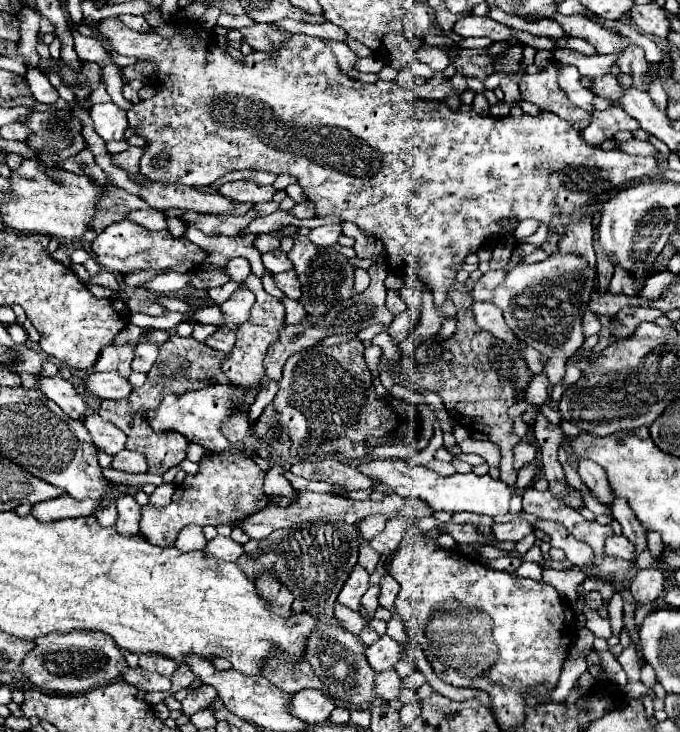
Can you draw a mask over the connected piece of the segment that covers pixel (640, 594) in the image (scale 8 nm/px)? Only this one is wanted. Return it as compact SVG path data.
M648 568L640 570L632 580L630 580L630 592L638 604L648 604L654 602L664 588L664 576L658 568Z

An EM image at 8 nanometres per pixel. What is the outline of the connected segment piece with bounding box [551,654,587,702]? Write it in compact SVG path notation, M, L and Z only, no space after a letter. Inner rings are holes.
M585 654L571 656L570 659L563 664L558 686L552 692L551 699L555 702L559 702L567 698L580 675L586 670L587 661Z

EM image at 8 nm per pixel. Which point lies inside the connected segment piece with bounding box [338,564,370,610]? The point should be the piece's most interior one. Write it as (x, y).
(357, 584)

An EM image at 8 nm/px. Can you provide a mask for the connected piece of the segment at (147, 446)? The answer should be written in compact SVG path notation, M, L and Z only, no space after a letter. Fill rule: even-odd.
M172 334L162 346L160 346L160 354L152 366L152 370L148 372L146 384L142 388L134 388L126 398L122 400L102 400L98 414L116 424L120 430L124 430L128 434L128 442L126 442L126 450L136 450L146 454L148 462L150 462L150 470L154 474L164 474L166 470L170 470L176 464L182 464L182 460L186 460L186 450L190 446L190 442L178 434L178 432L154 432L148 418L144 416L146 410L158 408L164 396L172 394L172 396L182 396L190 390L200 390L212 384L230 384L230 380L226 378L226 374L222 372L220 364L226 360L226 354L206 346L206 344L198 344L192 336L190 338L182 338L178 334Z

